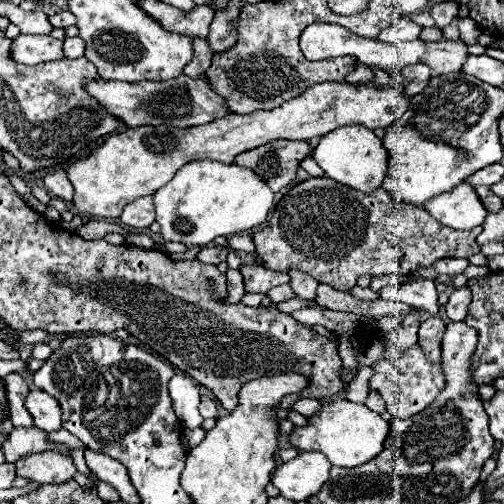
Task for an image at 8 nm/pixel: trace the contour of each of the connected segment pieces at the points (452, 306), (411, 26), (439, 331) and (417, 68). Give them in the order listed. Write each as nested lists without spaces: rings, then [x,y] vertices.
[[[468,286],[458,288],[450,294],[450,300],[446,304],[446,314],[450,320],[464,320],[468,314],[468,304],[472,302],[472,296],[468,292]]]
[[[405,16],[397,26],[390,26],[384,32],[380,32],[378,40],[396,44],[396,42],[404,42],[404,40],[416,40],[416,38],[420,38],[420,32],[422,32],[422,28]]]
[[[432,316],[432,318],[428,318],[420,324],[418,344],[432,364],[442,364],[442,336],[444,336],[444,330],[446,330],[444,320],[440,320],[436,316]]]
[[[414,64],[414,66],[406,66],[400,70],[400,74],[404,76],[404,80],[422,80],[422,82],[428,82],[432,78],[432,70],[426,68],[426,64]]]

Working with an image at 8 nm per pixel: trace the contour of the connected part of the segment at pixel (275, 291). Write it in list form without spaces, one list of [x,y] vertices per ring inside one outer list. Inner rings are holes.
[[[284,284],[284,286],[276,286],[276,288],[272,288],[272,290],[268,292],[268,298],[270,298],[274,304],[278,304],[278,302],[282,302],[282,300],[290,300],[290,298],[294,298],[294,292],[292,292],[290,284]]]

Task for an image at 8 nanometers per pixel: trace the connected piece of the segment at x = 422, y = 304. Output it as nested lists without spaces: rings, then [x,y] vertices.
[[[418,278],[412,282],[404,282],[398,286],[386,286],[380,290],[380,298],[394,300],[400,304],[410,304],[418,310],[426,310],[430,314],[438,312],[438,292],[436,282],[428,278]]]

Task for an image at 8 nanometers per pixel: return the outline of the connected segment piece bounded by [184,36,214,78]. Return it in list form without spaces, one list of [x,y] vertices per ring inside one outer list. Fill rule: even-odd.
[[[198,36],[192,38],[194,40],[194,58],[188,62],[188,66],[184,68],[184,74],[192,76],[192,78],[198,78],[198,76],[204,76],[204,72],[208,70],[210,66],[210,60],[212,60],[212,50],[208,48],[208,38],[200,40]]]

